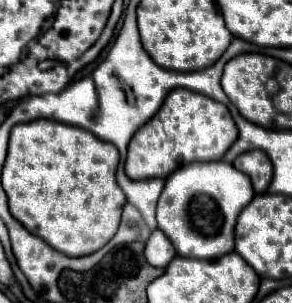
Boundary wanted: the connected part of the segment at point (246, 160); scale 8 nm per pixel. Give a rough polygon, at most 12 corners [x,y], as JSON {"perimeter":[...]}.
{"perimeter":[[245,152],[233,162],[251,176],[257,194],[267,192],[273,166],[265,152]]}

